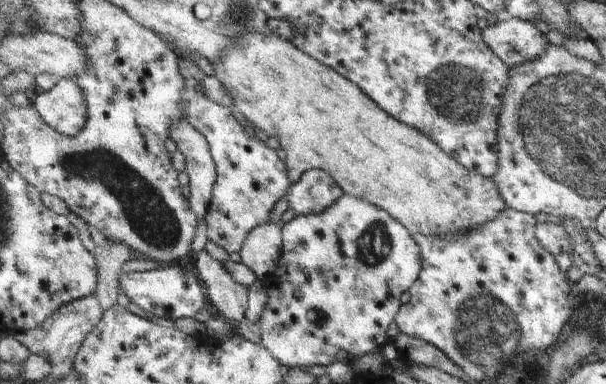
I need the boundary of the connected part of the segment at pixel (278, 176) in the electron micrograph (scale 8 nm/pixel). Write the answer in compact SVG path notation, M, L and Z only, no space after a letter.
M180 57L180 72L184 77L184 107L187 109L184 117L207 138L218 173L214 196L208 208L207 225L213 229L217 245L221 245L229 253L239 254L249 233L256 227L267 224L275 203L282 197L287 197L288 189L293 186L290 173L287 171L285 161L277 155L274 149L265 145L263 136L253 136L251 133L247 133L243 129L243 125L233 117L232 107L221 105L221 103L207 95L203 83L203 78L206 75L195 61L187 57Z

